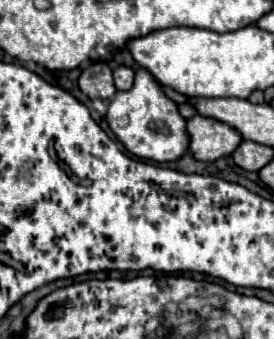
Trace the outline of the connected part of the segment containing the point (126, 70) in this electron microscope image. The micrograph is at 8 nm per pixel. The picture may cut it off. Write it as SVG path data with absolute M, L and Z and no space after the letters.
M119 65L119 67L115 67L113 77L115 77L115 87L117 87L119 91L127 91L127 89L131 89L131 85L133 85L135 71L133 71L131 67Z

